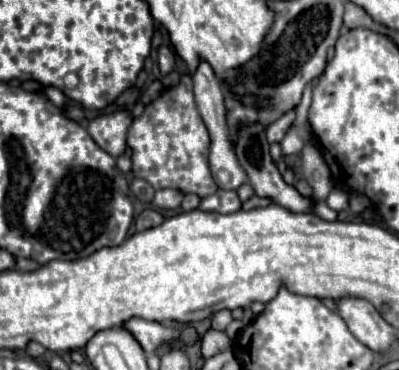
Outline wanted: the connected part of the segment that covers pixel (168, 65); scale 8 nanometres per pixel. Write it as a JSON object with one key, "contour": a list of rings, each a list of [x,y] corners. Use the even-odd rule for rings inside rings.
{"contour":[[[161,46],[159,48],[159,68],[161,68],[161,74],[167,74],[175,68],[175,56],[173,56],[173,50],[169,46]]]}

